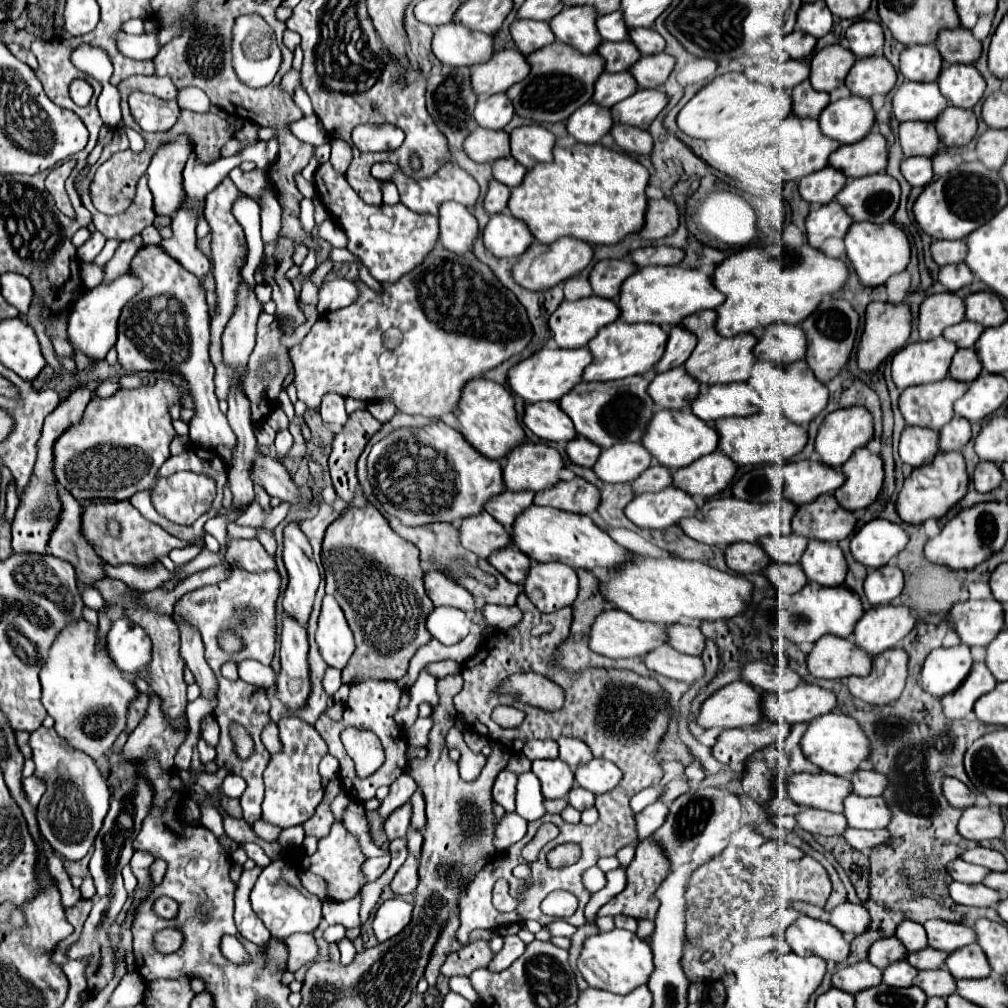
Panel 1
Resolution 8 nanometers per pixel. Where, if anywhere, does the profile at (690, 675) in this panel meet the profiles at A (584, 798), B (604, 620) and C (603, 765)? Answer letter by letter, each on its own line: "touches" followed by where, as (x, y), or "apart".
A: apart
B: touches (653, 649)
C: apart

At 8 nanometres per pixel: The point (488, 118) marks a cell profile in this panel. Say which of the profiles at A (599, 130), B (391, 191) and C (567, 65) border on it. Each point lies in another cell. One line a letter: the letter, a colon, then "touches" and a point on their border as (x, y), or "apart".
A: apart
B: apart
C: touches (510, 102)

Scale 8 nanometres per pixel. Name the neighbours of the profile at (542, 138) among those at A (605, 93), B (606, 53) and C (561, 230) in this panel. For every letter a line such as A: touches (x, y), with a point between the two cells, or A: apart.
A: apart
B: apart
C: touches (545, 162)

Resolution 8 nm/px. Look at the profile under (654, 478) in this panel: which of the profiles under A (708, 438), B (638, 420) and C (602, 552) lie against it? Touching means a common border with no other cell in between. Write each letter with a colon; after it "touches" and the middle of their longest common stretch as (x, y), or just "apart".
A: touches (662, 465)
B: apart
C: apart

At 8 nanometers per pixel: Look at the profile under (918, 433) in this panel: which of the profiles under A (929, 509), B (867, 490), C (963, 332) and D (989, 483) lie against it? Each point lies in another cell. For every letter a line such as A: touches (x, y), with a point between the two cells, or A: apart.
A: touches (927, 463)
B: apart
C: apart
D: apart

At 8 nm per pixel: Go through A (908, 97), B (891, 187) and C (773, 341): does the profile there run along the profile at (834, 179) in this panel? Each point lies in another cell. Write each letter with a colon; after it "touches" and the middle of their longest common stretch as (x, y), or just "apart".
A: apart
B: touches (840, 190)
C: apart

